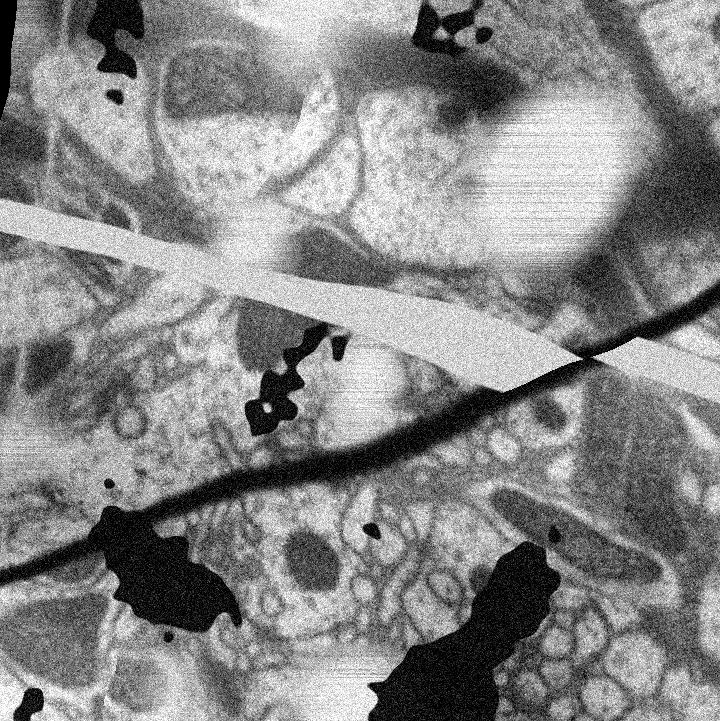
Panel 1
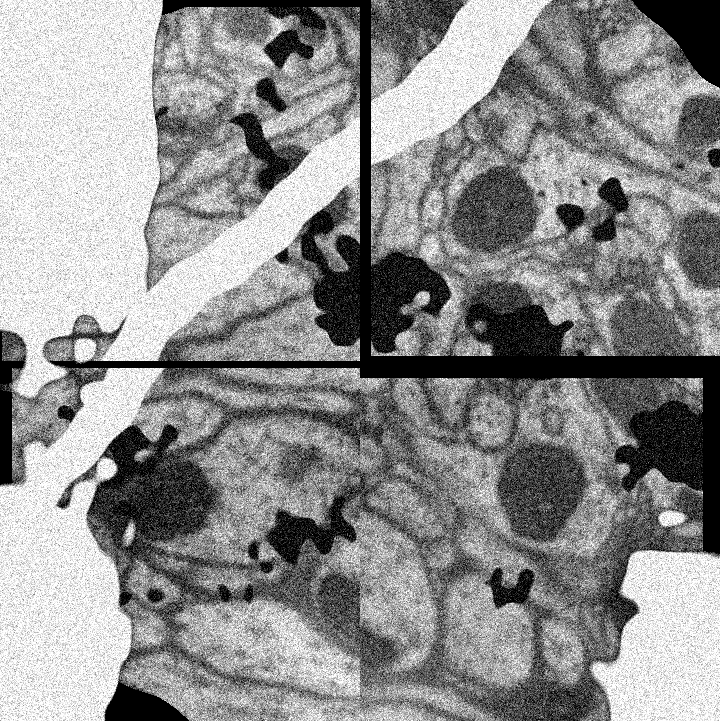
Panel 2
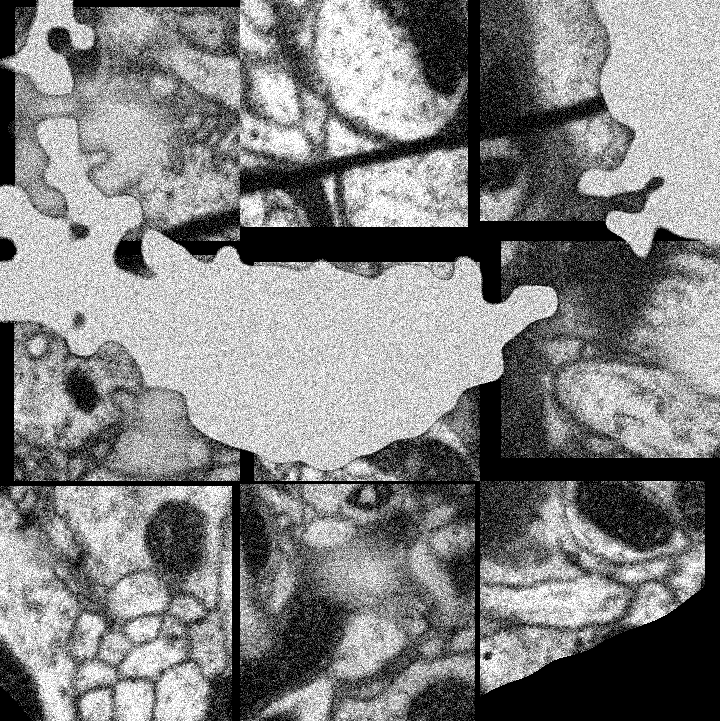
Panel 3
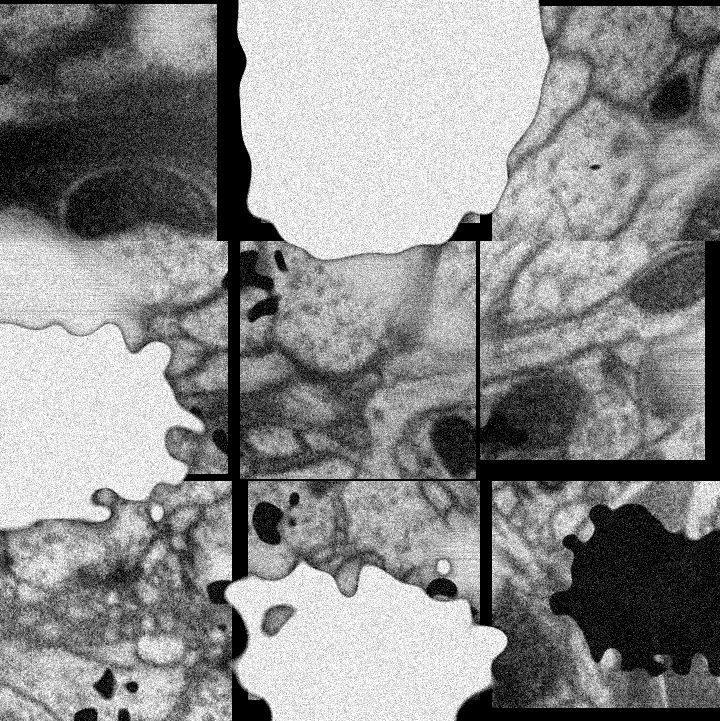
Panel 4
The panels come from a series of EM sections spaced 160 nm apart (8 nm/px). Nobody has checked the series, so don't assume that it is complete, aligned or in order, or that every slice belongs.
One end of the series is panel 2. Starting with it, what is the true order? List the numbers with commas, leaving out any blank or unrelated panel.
2, 4, 3, 1

